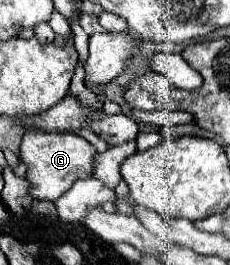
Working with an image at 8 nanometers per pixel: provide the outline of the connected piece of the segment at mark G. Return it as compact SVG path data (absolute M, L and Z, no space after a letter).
M27 131L21 141L19 161L27 165L25 179L29 183L29 195L39 201L59 199L59 195L63 195L75 181L91 177L95 155L95 149L79 135Z

